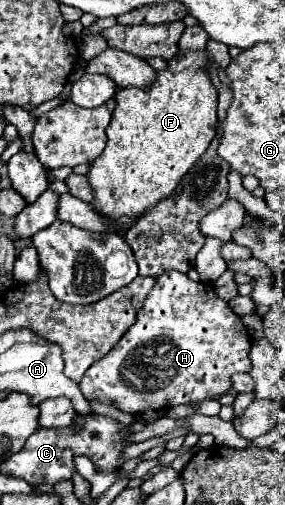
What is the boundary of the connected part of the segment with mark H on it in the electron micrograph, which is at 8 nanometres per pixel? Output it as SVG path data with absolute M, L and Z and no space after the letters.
M168 271L168 273L162 273L158 279L156 279L156 285L150 289L144 305L138 309L138 315L136 315L136 323L124 333L124 337L116 343L116 347L106 355L102 357L100 361L96 361L96 365L92 365L84 379L80 381L80 389L82 389L82 395L88 399L88 401L98 401L98 403L104 403L104 405L114 405L118 407L120 411L124 413L130 413L130 415L136 415L136 413L142 413L146 409L170 409L174 405L180 405L180 403L190 403L190 401L204 401L204 399L212 399L216 395L224 395L230 391L232 383L230 383L230 377L234 373L250 373L250 347L252 347L252 337L248 333L248 329L244 327L242 319L228 307L226 301L222 301L216 293L214 293L214 285L208 285L208 283L202 283L202 281L190 281L186 277L186 273L180 273L180 271Z

